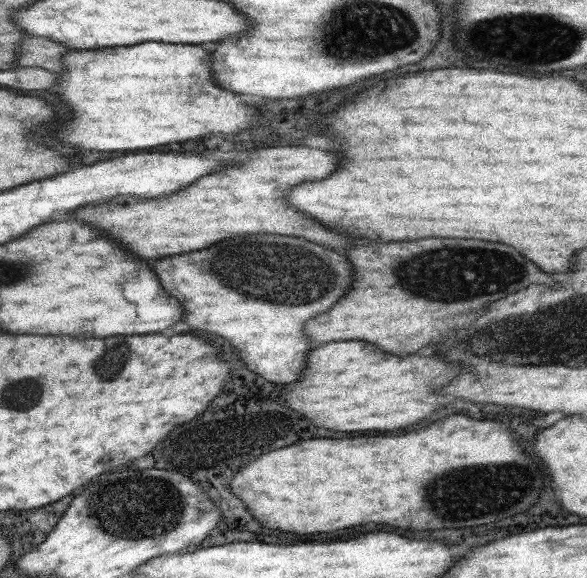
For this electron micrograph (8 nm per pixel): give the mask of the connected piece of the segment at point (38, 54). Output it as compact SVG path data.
M29 35L20 42L20 58L18 65L22 67L38 67L53 73L62 72L62 56L72 52L58 42L46 37Z

